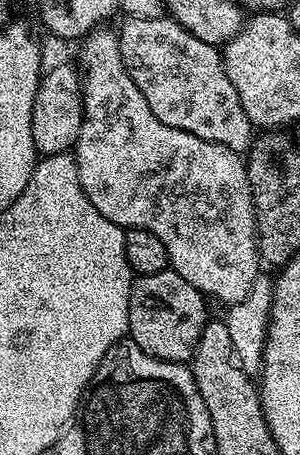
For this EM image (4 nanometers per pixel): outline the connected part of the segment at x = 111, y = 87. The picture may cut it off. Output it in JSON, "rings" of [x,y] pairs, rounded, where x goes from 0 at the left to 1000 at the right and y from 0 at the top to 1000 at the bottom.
{"rings":[[[363,57],[313,62],[293,79],[267,90],[263,103],[270,103],[263,158],[277,251],[263,277],[263,303],[250,319],[250,349],[277,426],[290,426],[303,453],[317,453],[317,462],[330,462],[330,470],[343,470],[343,479],[383,488],[400,501],[460,501],[517,514],[517,523],[530,523],[530,532],[543,532],[543,543],[557,549],[563,589],[610,611],[623,611],[623,620],[637,620],[637,629],[650,629],[687,655],[710,657],[713,651],[740,673],[810,664],[810,655],[823,655],[823,646],[837,646],[837,629],[850,629],[857,609],[877,598],[877,574],[857,547],[857,462],[843,444],[843,411],[817,371],[820,345],[730,312],[690,312],[677,303],[650,303],[650,295],[637,295],[623,286],[583,286],[583,277],[557,277],[543,268],[530,268],[530,259],[517,259],[517,251],[503,251],[503,233],[490,233],[490,215],[477,215],[477,207],[463,207],[463,189],[450,189],[450,180],[430,169],[430,156],[417,152],[417,138],[403,132],[403,92],[380,64],[373,70]]]}

